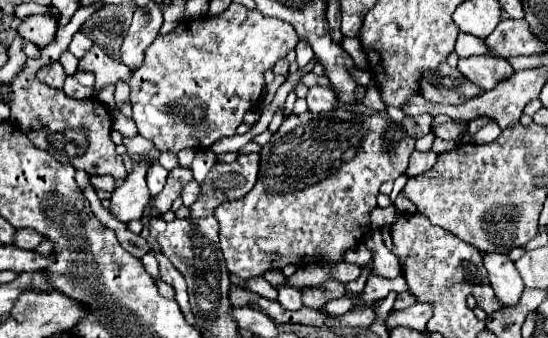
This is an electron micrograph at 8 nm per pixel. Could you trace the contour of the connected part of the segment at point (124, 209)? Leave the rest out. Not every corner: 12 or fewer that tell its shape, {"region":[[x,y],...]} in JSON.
{"region":[[143,156],[113,190],[111,214],[121,222],[143,216],[151,200]]}

